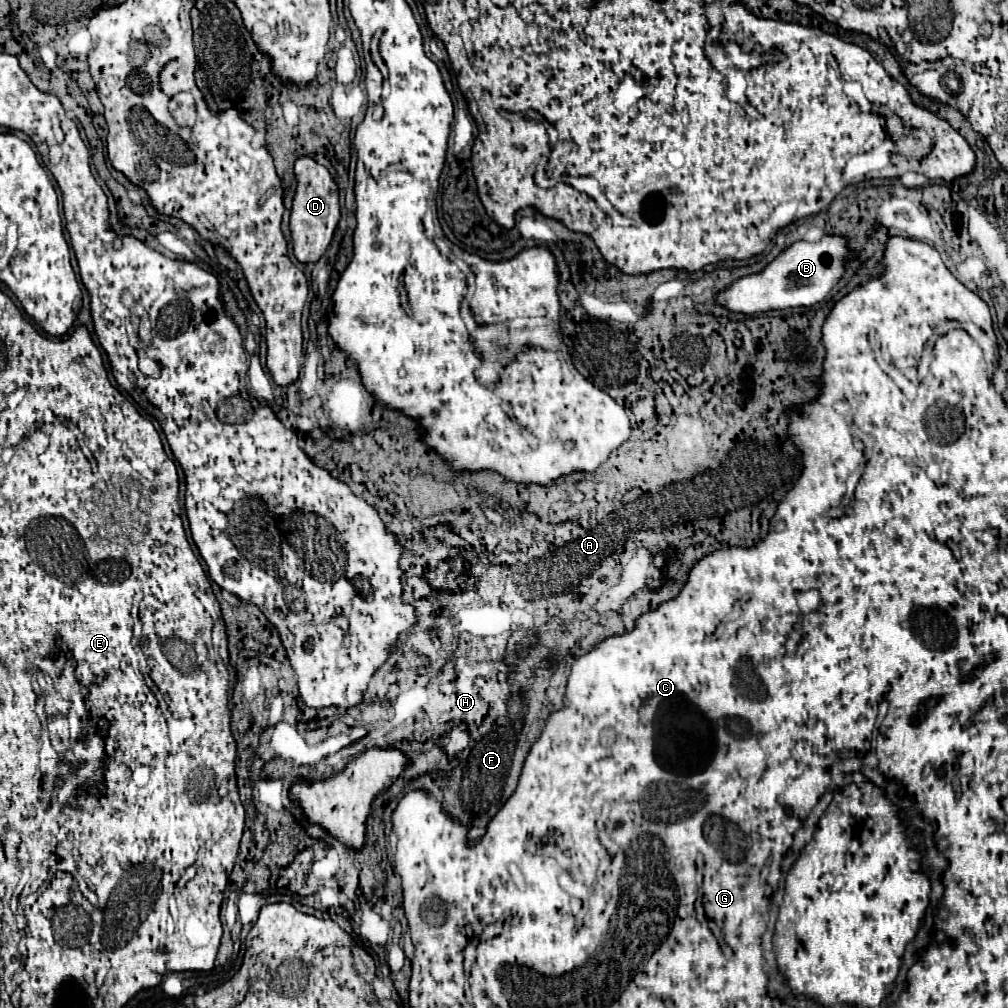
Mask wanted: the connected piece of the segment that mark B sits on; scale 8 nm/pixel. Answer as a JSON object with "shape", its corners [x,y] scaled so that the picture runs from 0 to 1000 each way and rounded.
{"shape":[[[818,233],[811,241],[791,239],[781,245],[769,259],[765,259],[755,271],[737,275],[729,279],[721,289],[711,293],[711,301],[719,303],[723,309],[731,311],[753,311],[763,307],[783,307],[783,305],[803,305],[816,299],[826,283],[836,273],[836,263],[844,257],[838,235]]]}

